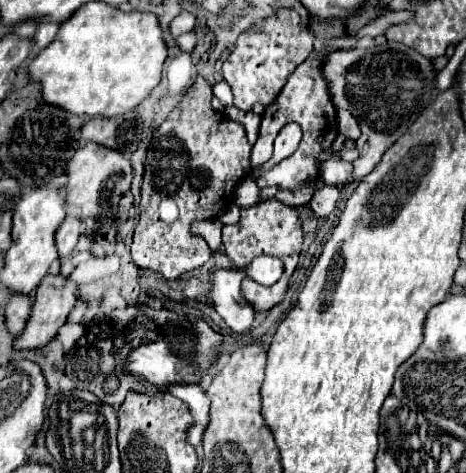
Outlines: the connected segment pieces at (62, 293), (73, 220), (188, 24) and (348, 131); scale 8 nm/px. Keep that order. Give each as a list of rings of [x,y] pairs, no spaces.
[[[61,273],[45,275],[45,279],[37,287],[29,323],[27,323],[25,331],[21,333],[21,337],[17,337],[15,347],[17,349],[39,349],[39,347],[45,347],[51,339],[55,339],[55,335],[61,329],[61,325],[65,325],[65,321],[67,321],[71,309],[75,307],[75,303],[77,303],[77,283],[73,279],[63,277]]]
[[[73,215],[65,217],[65,221],[57,229],[59,257],[67,257],[75,249],[77,241],[79,241],[79,235],[81,235],[81,225],[83,225],[83,221],[79,217],[73,217]]]
[[[181,11],[173,21],[171,21],[171,33],[173,35],[181,35],[185,31],[191,31],[195,27],[195,15],[191,15],[189,11]]]
[[[337,111],[337,125],[339,125],[339,133],[345,135],[345,137],[351,137],[351,139],[359,139],[361,135],[361,129],[359,129],[359,123],[353,115],[349,115],[349,111]]]

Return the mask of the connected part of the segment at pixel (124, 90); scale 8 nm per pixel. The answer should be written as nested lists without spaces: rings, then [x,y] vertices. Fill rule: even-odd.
[[[87,3],[85,7],[79,7],[65,23],[61,23],[53,43],[47,45],[29,65],[29,73],[41,83],[43,99],[47,103],[57,103],[57,107],[65,107],[77,115],[109,117],[133,111],[159,85],[161,67],[167,55],[169,49],[155,13],[121,11],[107,3]]]

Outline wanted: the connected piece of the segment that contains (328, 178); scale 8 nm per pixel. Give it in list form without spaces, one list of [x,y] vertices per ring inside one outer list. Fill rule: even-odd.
[[[327,159],[325,167],[321,167],[321,177],[329,187],[345,185],[351,175],[353,175],[353,165],[343,159]]]

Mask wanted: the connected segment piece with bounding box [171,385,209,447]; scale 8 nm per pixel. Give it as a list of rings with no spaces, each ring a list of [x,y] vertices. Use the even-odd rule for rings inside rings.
[[[201,385],[171,387],[171,393],[189,407],[193,423],[189,425],[189,431],[187,431],[187,443],[191,447],[199,447],[201,435],[209,423],[209,417],[207,417],[209,415],[209,399],[207,399],[203,387]]]

